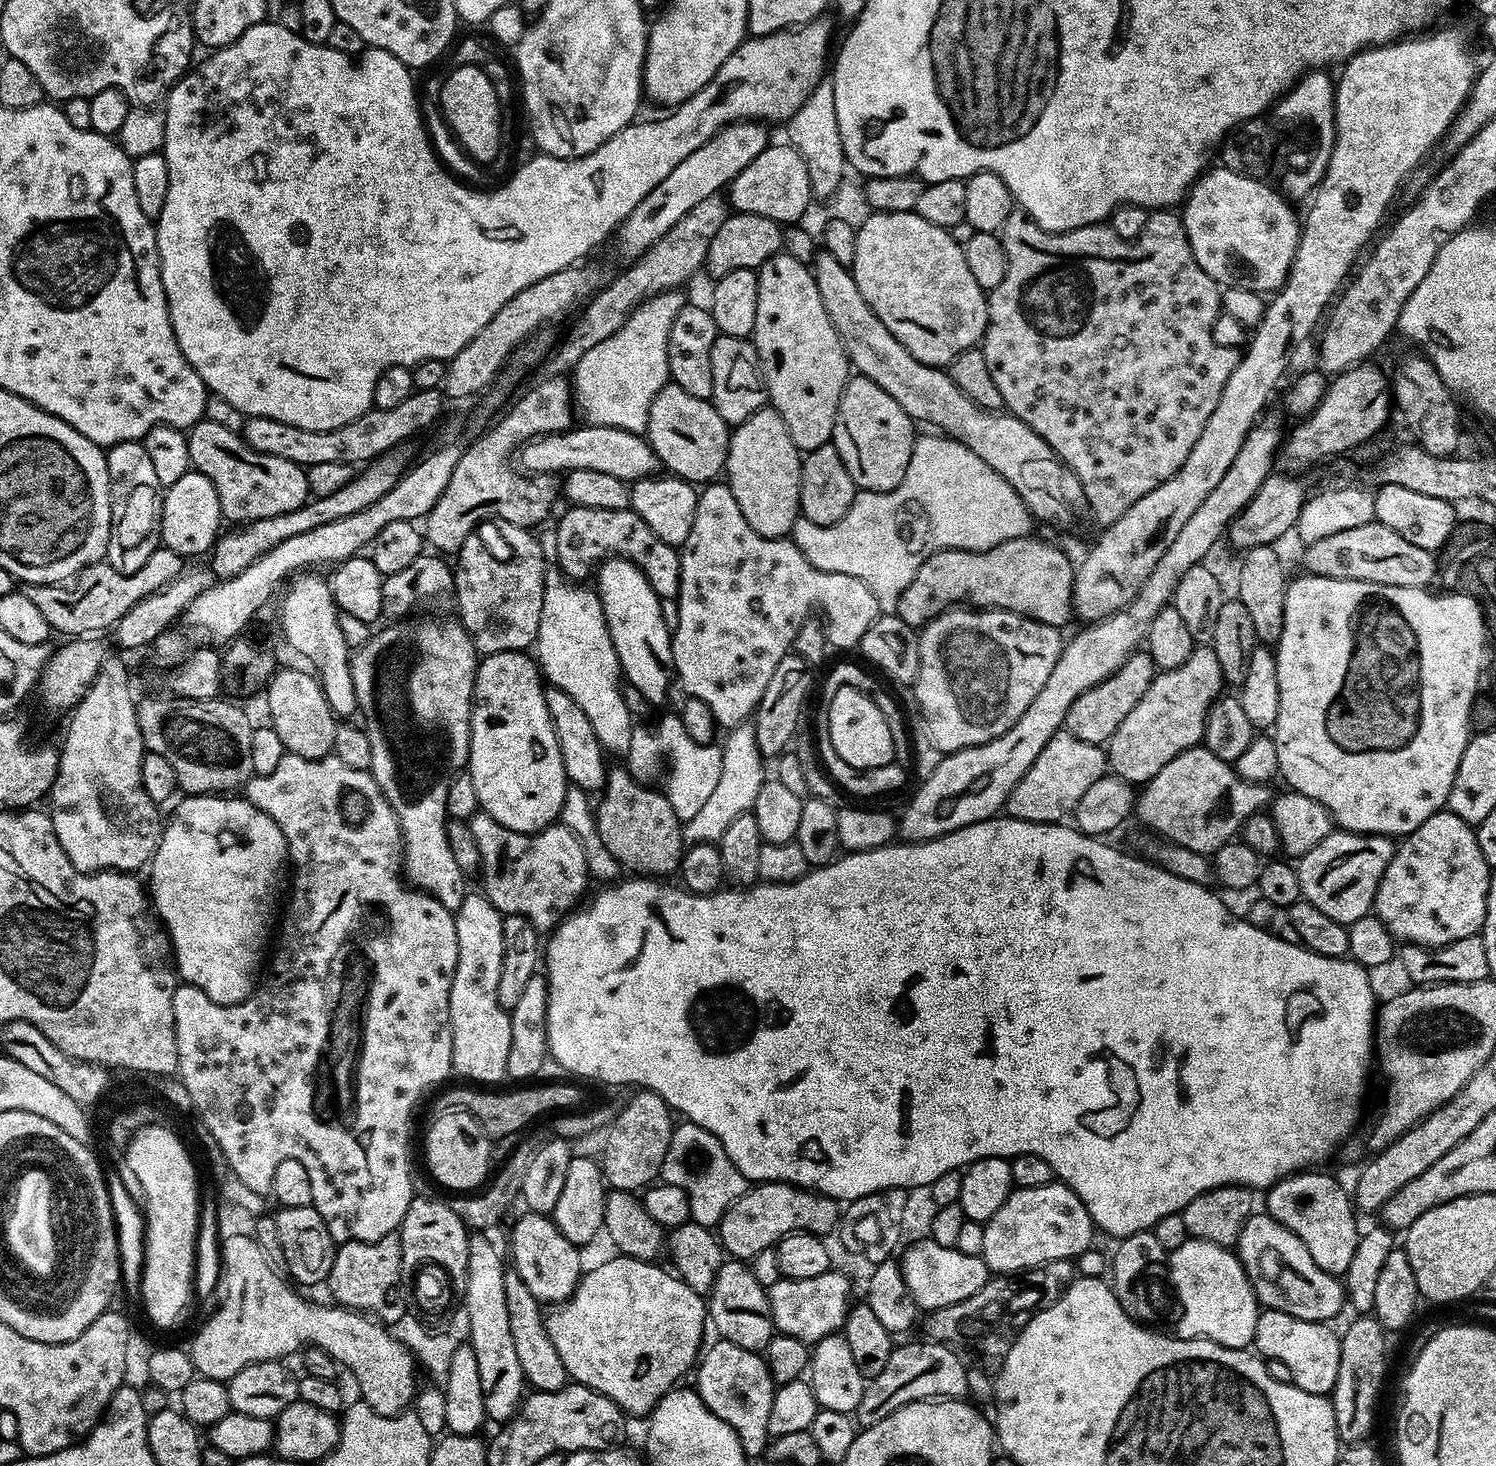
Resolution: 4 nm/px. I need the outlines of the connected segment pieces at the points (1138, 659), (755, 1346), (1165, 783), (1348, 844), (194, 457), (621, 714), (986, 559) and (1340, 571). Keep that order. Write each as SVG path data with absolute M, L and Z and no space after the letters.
M1134 651L1115 673L1090 690L1086 690L1072 703L1066 721L1067 731L1082 738L1082 742L1103 745L1114 734L1114 730L1118 730L1122 718L1126 718L1126 714L1134 710L1138 698L1146 694L1157 671L1158 668L1147 651Z
M725 1259L712 1283L712 1291L706 1296L706 1316L716 1327L716 1336L734 1342L751 1352L760 1352L772 1341L774 1329L770 1302L766 1289L754 1278L751 1267L740 1260Z
M1197 746L1170 758L1139 789L1134 816L1148 827L1145 829L1149 833L1173 840L1178 846L1186 846L1186 850L1214 854L1256 812L1264 812L1269 807L1268 791L1269 785L1246 782L1229 761L1210 754L1206 747Z
M1333 830L1326 838L1322 838L1322 842L1318 842L1318 846L1314 846L1314 850L1299 857L1296 873L1300 879L1301 897L1318 906L1322 914L1334 918L1334 922L1345 926L1358 922L1358 918L1367 916L1373 911L1378 882L1382 882L1382 874L1386 874L1386 866L1390 866L1393 856L1396 855L1396 849L1397 845L1390 836L1371 836L1365 832Z
M203 419L192 425L187 437L191 467L216 485L220 510L227 519L228 516L239 522L268 519L298 510L310 500L308 473L301 465L255 452L237 433L226 430L226 426Z
M545 563L544 601L534 656L543 679L551 687L570 694L570 698L582 706L582 714L590 718L590 726L594 726L594 734L605 753L626 754L630 750L634 717L620 688L620 663L608 633L608 623L604 620L600 597L591 587L584 586L565 576L559 564Z
M1032 534L1019 536L981 552L944 548L940 552L930 554L930 558L926 558L926 562L918 566L910 586L902 590L895 615L900 616L902 622L906 622L911 628L919 630L925 624L929 624L935 616L941 616L957 606L971 606L976 610L1000 608L1004 612L1017 612L1020 616L1028 616L1046 626L1063 629L1064 624L1074 620L1072 606L1072 591L1076 581L1074 560L1072 564L1071 558L1062 549L1055 548L1044 540L1035 540L1034 537Z
M1373 522L1354 526L1332 534L1330 538L1318 538L1318 542L1303 549L1304 564L1314 576L1338 578L1339 580L1365 580L1386 586L1406 586L1427 589L1431 580L1438 576L1438 560L1433 553L1406 542L1402 534L1394 534L1390 526Z

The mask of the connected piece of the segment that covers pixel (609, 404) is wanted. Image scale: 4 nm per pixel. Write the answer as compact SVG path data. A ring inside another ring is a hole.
M673 290L670 292L659 292L657 296L650 296L643 300L639 306L632 309L628 314L628 320L614 334L610 334L610 338L606 338L606 342L598 342L598 346L594 346L591 350L586 350L586 354L582 354L582 358L578 358L576 367L570 373L571 383L574 385L574 404L585 417L587 423L597 424L598 426L614 426L622 430L630 430L631 432L647 433L648 419L650 418L650 406L654 402L654 398L670 383L670 358L668 357L668 339L670 338L670 326L674 326L674 318L678 318L678 310L682 310L686 303L686 297L683 291Z

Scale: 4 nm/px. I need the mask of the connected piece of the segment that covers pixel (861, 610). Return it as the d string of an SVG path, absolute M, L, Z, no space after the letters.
M724 482L709 483L697 495L694 526L690 526L690 534L680 552L680 595L675 601L674 607L676 607L676 624L674 620L672 667L675 675L678 677L679 683L680 680L684 683L685 690L694 699L701 700L712 711L712 716L718 723L728 724L727 726L743 724L755 713L770 678L774 678L774 670L778 670L778 662L782 662L782 658L789 655L790 645L798 634L799 628L802 627L804 620L813 615L814 610L812 608L821 608L824 611L822 616L826 621L827 643L833 649L834 647L855 649L866 634L866 630L870 630L870 626L876 621L876 617L881 615L878 602L866 586L866 582L851 577L850 574L834 574L833 572L818 570L806 559L802 550L798 550L798 546L790 538L771 540L755 532L750 526L750 522L746 522L746 518L742 518L742 510L738 510L738 502L734 502L734 494L729 490L727 483Z

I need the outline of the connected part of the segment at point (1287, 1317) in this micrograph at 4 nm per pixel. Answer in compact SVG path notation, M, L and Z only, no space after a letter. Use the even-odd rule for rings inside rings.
M1265 1307L1258 1318L1258 1326L1254 1326L1254 1348L1265 1361L1277 1360L1285 1366L1290 1366L1292 1383L1296 1387L1306 1390L1315 1396L1328 1396L1332 1387L1336 1385L1338 1378L1338 1362L1340 1361L1340 1336L1332 1329L1331 1323L1307 1321L1296 1318L1291 1314L1283 1313L1282 1310Z

